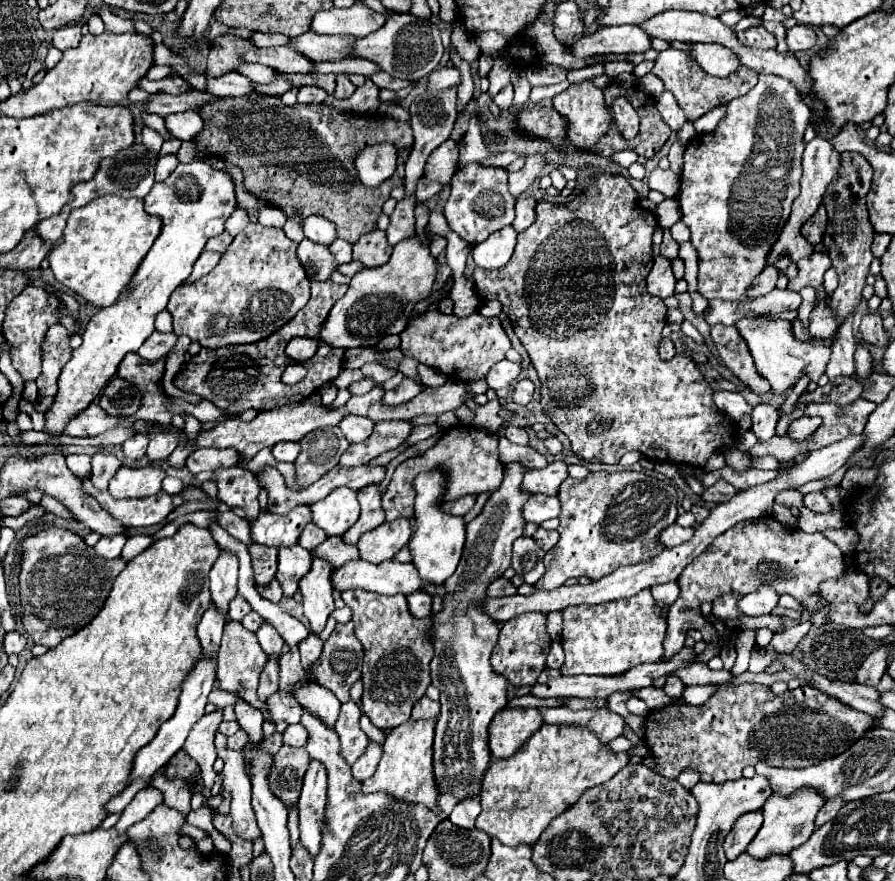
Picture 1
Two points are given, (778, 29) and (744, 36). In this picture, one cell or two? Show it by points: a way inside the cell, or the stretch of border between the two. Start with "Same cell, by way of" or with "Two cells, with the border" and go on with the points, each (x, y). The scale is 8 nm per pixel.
Two cells, with the border (763, 26), (770, 33), (772, 33), (772, 35), (776, 36), (777, 47), (775, 49)

